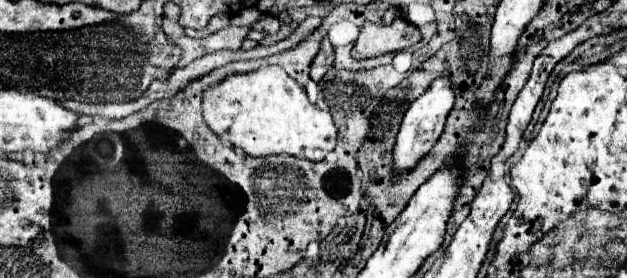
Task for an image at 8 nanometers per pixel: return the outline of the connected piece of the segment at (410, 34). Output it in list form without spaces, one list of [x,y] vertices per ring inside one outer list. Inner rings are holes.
[[[396,17],[392,25],[376,25],[366,21],[362,25],[358,41],[354,43],[352,57],[354,59],[378,57],[384,53],[402,51],[410,45],[416,45],[418,41],[420,41],[420,31],[402,17]]]

